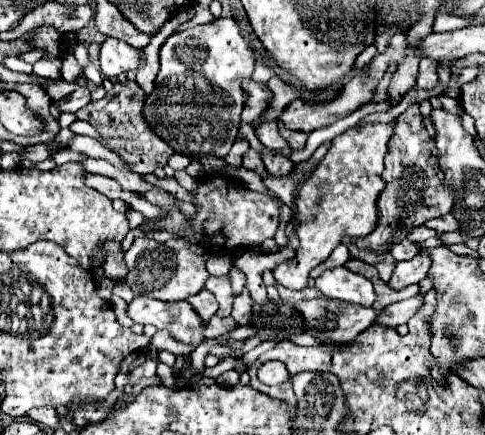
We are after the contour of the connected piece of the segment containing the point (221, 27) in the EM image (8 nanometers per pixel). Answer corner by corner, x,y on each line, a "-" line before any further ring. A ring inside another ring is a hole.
218,18
210,24
176,32
166,40
160,50
160,72
156,76
156,88
146,100
144,116
150,122
152,130
178,154
184,154
188,158
224,158
238,138
240,112
246,102
242,82
250,78
252,72
254,52
248,48
248,42
240,36
240,28
232,18
-
178,108
186,108
186,118
178,118

